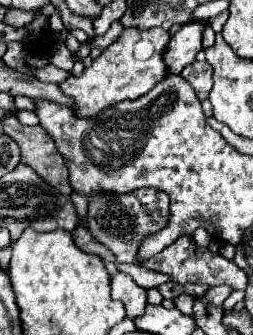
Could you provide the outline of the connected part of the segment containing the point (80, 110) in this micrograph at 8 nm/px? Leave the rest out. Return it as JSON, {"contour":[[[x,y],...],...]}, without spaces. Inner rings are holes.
{"contour":[[[160,27],[148,31],[124,29],[120,37],[92,61],[90,67],[84,67],[80,75],[70,73],[68,79],[60,83],[62,93],[74,99],[74,113],[78,117],[94,117],[114,103],[146,95],[146,91],[150,91],[158,81],[162,81],[162,77],[166,77],[162,53],[168,41],[170,33]]]}

